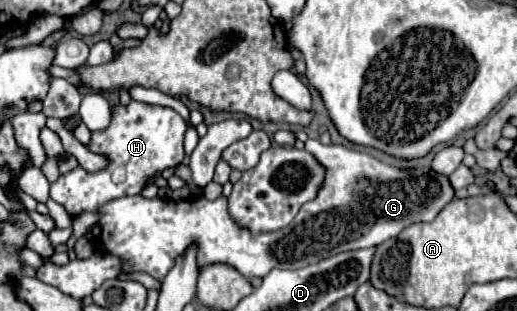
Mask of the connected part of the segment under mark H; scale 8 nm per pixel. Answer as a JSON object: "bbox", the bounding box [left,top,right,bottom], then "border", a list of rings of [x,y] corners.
{"bbox":[50,99,186,217],"border":[[[134,99],[128,105],[112,105],[110,125],[104,131],[94,131],[90,143],[86,145],[92,153],[104,155],[108,165],[96,173],[90,173],[78,165],[76,169],[60,175],[50,185],[50,199],[64,205],[70,217],[76,217],[122,195],[138,195],[150,177],[182,163],[184,135],[186,123],[174,109],[140,103]]]}

